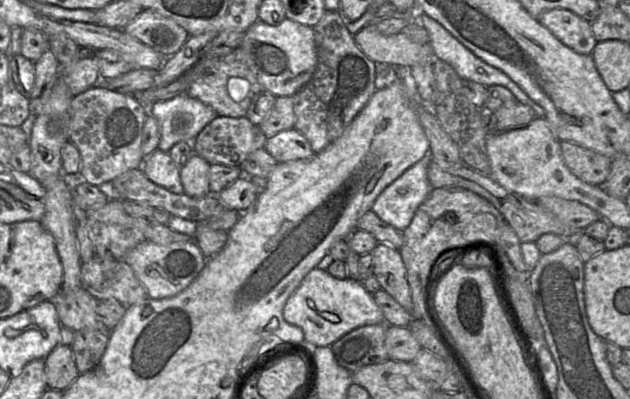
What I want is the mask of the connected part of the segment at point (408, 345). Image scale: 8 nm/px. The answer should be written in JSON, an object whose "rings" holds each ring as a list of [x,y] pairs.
{"rings":[[[386,324],[385,348],[389,359],[412,362],[421,346],[409,326],[398,327]]]}

